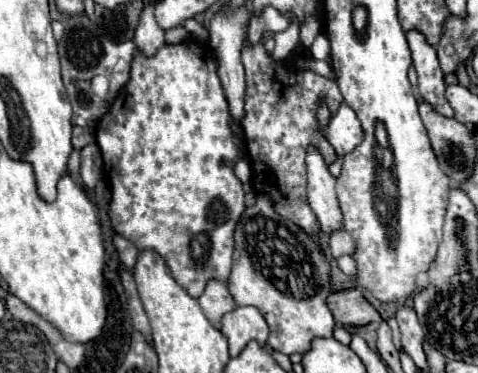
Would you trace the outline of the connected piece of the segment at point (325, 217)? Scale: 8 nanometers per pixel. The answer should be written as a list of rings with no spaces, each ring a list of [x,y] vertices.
[[[309,147],[307,151],[307,197],[313,213],[317,215],[317,221],[321,225],[321,231],[331,235],[331,229],[343,227],[343,213],[339,209],[337,193],[335,193],[335,179],[329,173],[329,167],[325,165],[321,153],[315,147]]]

